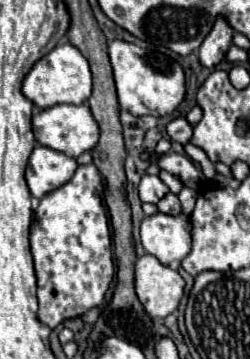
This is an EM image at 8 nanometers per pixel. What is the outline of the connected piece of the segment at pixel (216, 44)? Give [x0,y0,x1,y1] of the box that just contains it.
[199,16,233,68]

